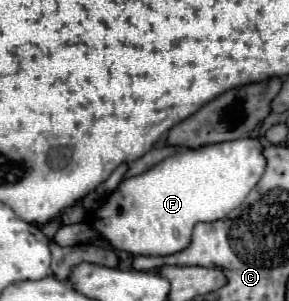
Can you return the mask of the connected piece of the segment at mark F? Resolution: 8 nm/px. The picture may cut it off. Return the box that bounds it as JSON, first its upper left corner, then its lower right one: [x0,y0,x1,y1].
[92,139,266,255]

